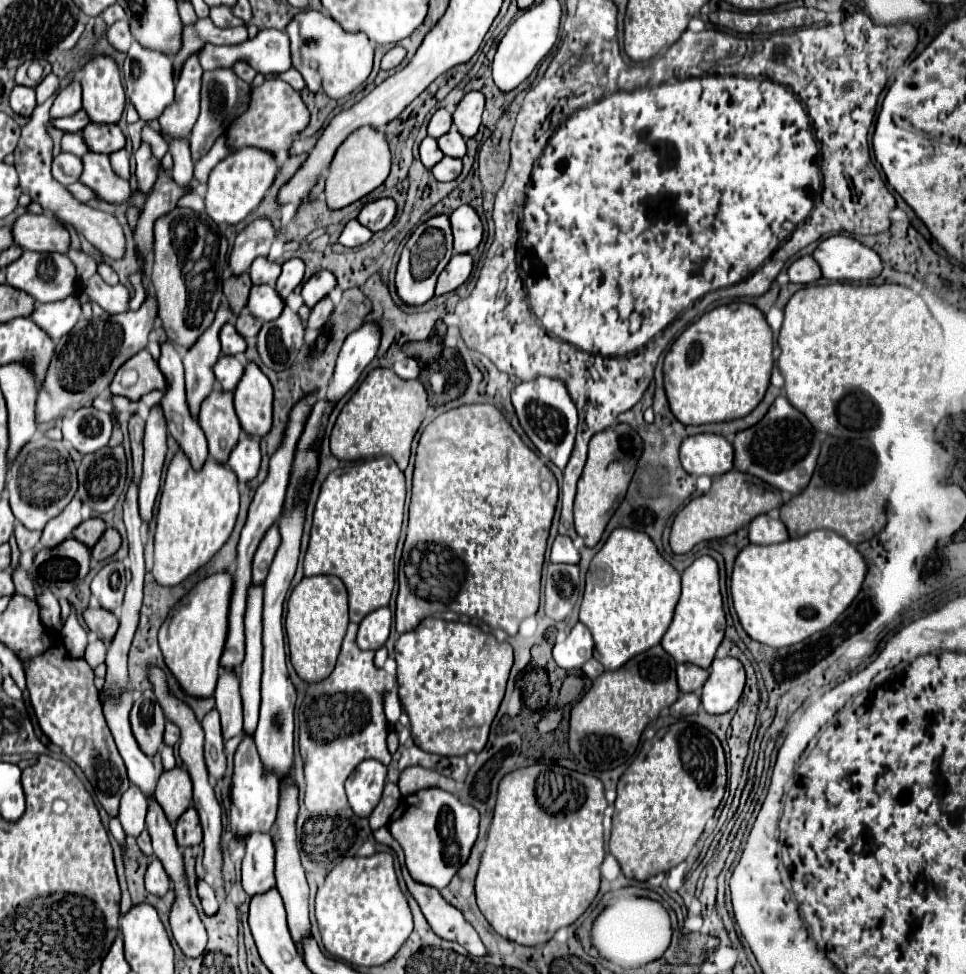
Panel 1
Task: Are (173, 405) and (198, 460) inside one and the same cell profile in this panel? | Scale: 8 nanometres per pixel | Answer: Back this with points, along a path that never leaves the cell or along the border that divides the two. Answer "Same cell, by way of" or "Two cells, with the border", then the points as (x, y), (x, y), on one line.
Same cell, by way of (191, 434), (193, 452)

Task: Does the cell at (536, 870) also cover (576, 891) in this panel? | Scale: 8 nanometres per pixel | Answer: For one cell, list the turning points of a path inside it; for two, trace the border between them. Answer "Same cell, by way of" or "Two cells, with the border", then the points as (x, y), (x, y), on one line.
Same cell, by way of (552, 875), (571, 882)

